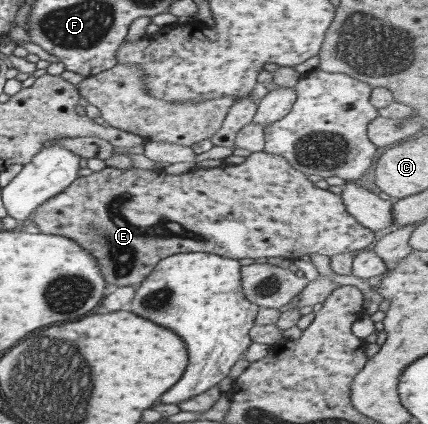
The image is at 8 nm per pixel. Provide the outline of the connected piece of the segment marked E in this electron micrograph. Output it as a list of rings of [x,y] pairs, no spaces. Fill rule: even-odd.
[[[253,152],[246,157],[246,160],[238,165],[225,164],[211,169],[199,169],[188,171],[180,175],[170,175],[162,170],[139,169],[119,169],[105,167],[104,169],[93,172],[89,176],[80,176],[70,183],[65,191],[58,193],[55,197],[45,200],[40,207],[36,208],[29,221],[36,222],[42,234],[57,234],[65,236],[70,240],[75,240],[82,245],[100,264],[102,276],[106,278],[107,284],[116,286],[130,286],[141,283],[146,276],[154,270],[160,260],[167,256],[178,253],[188,252],[207,252],[218,256],[229,257],[234,260],[242,258],[285,258],[294,261],[306,254],[320,254],[320,256],[334,256],[344,252],[358,252],[366,249],[374,242],[374,231],[362,226],[348,211],[339,194],[332,193],[328,189],[318,188],[308,176],[298,169],[295,169],[283,156],[264,152]]]

